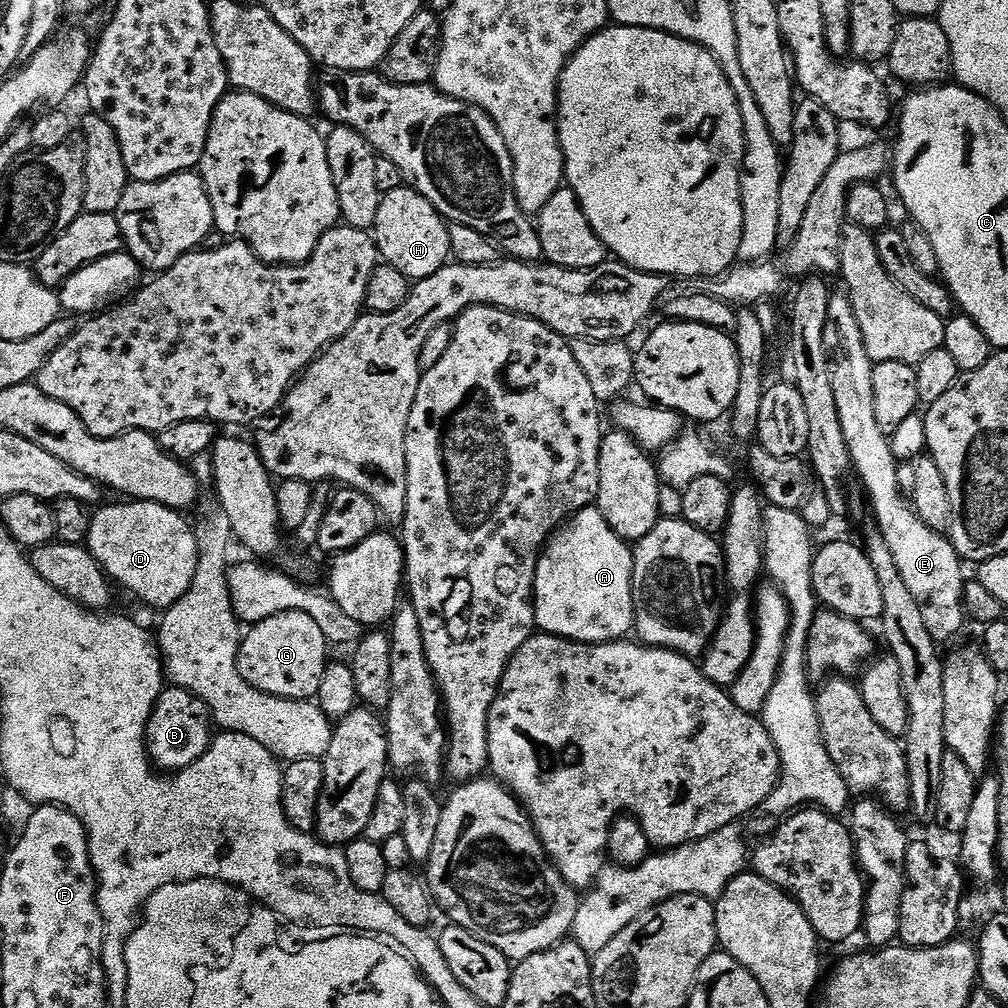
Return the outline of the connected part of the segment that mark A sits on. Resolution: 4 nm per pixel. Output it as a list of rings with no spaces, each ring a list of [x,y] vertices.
[[[595,506],[583,508],[565,520],[548,537],[536,562],[534,607],[537,629],[549,636],[561,636],[583,644],[608,644],[612,640],[625,639],[636,622],[632,597],[632,553],[633,549],[621,536],[614,534],[614,530],[610,530],[606,518],[602,518]]]

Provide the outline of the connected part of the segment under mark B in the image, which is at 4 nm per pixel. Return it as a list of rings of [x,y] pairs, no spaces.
[[[165,687],[148,717],[146,743],[153,765],[168,774],[180,772],[181,769],[193,764],[208,749],[213,739],[214,728],[210,723],[208,707],[185,688]]]

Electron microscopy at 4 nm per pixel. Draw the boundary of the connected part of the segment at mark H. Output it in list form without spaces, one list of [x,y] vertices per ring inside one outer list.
[[[407,186],[381,195],[374,239],[379,259],[402,270],[409,282],[430,278],[450,260],[450,234],[444,217],[425,196]]]

